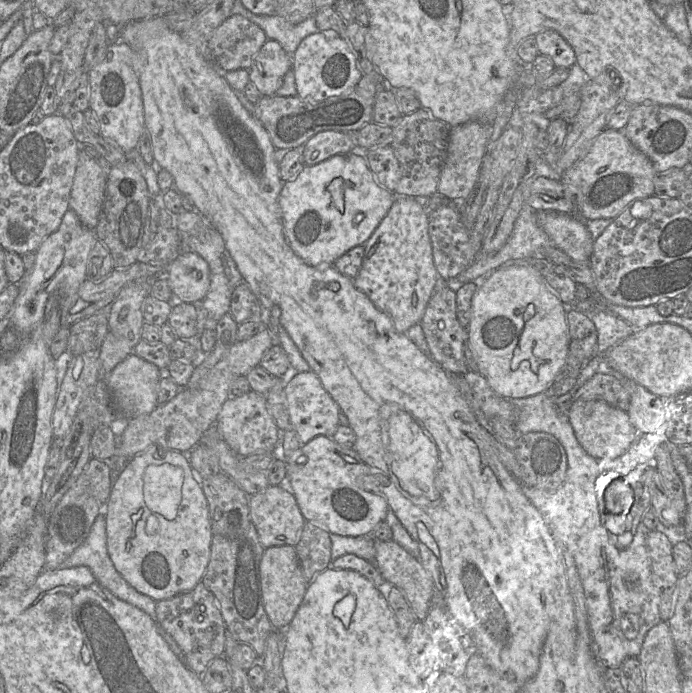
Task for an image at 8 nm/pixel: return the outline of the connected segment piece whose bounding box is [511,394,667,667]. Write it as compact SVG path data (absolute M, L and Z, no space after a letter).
M539 394L511 401L519 410L519 417L515 427L520 434L526 435L537 432L550 434L561 442L566 451L568 463L567 480L561 489L555 493L547 493L528 485L522 485L523 492L541 512L561 549L566 549L575 561L586 596L588 626L598 662L603 667L620 667L625 659L639 656L646 634L662 621L659 610L660 595L659 588L654 586L652 580L651 558L646 543L649 529L641 522L633 535L631 543L626 548L619 549L616 545L618 537L613 535L602 521L598 511L597 495L599 491L604 493L608 484L618 479L621 475L633 471L640 465L652 465L658 449L662 444L665 444L667 439L661 433L641 434L636 442L620 457L598 460L589 455L577 440L570 424L568 413L562 412L548 396Z

